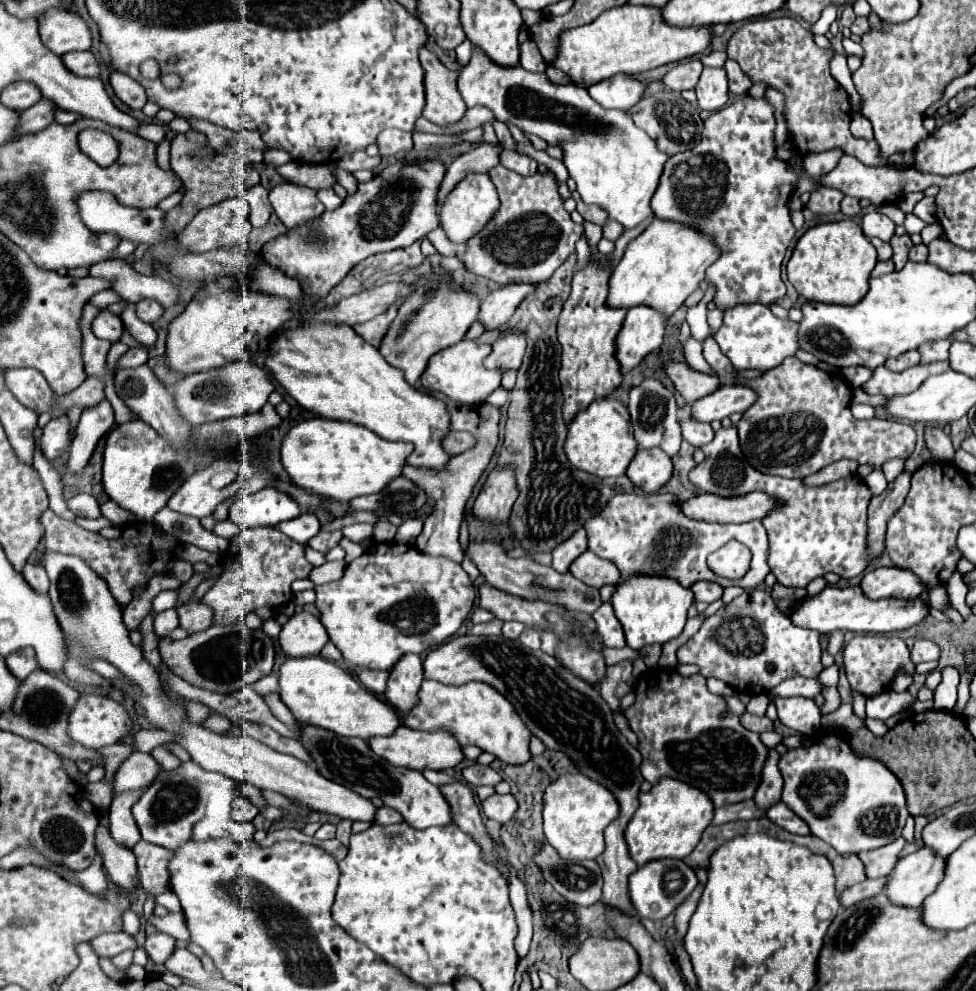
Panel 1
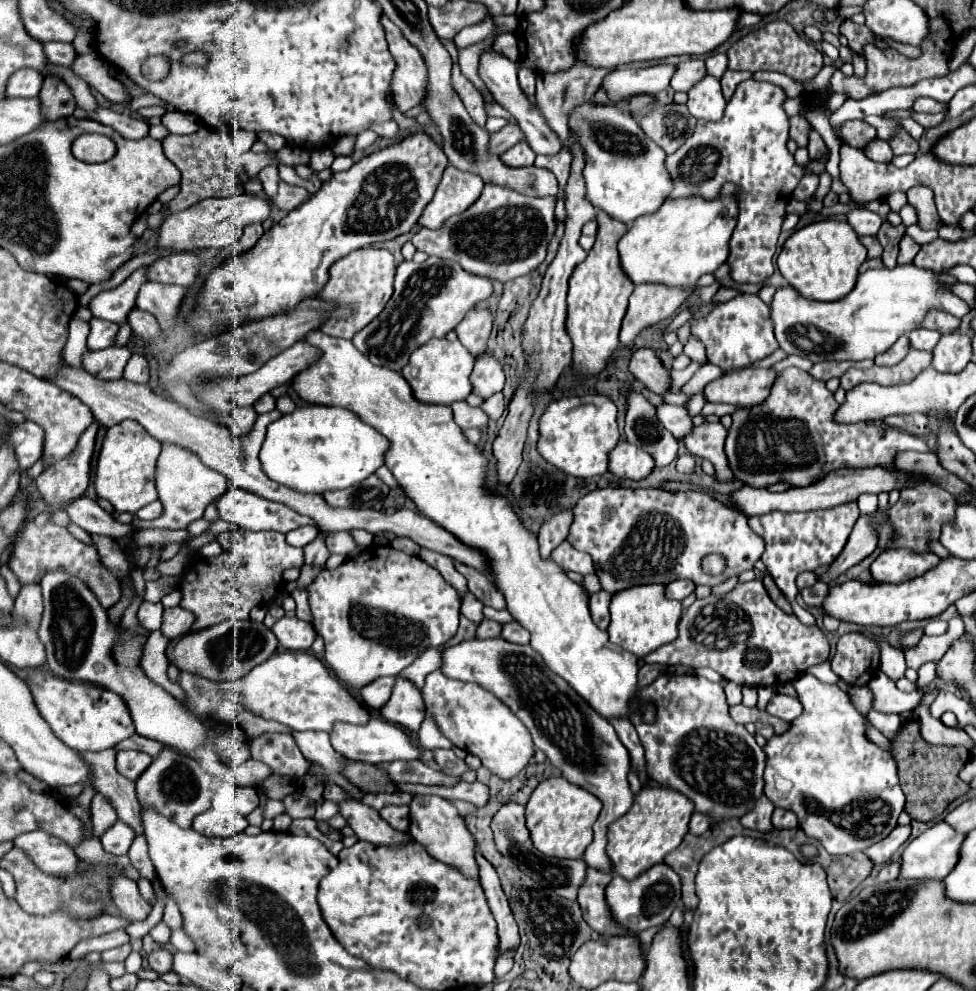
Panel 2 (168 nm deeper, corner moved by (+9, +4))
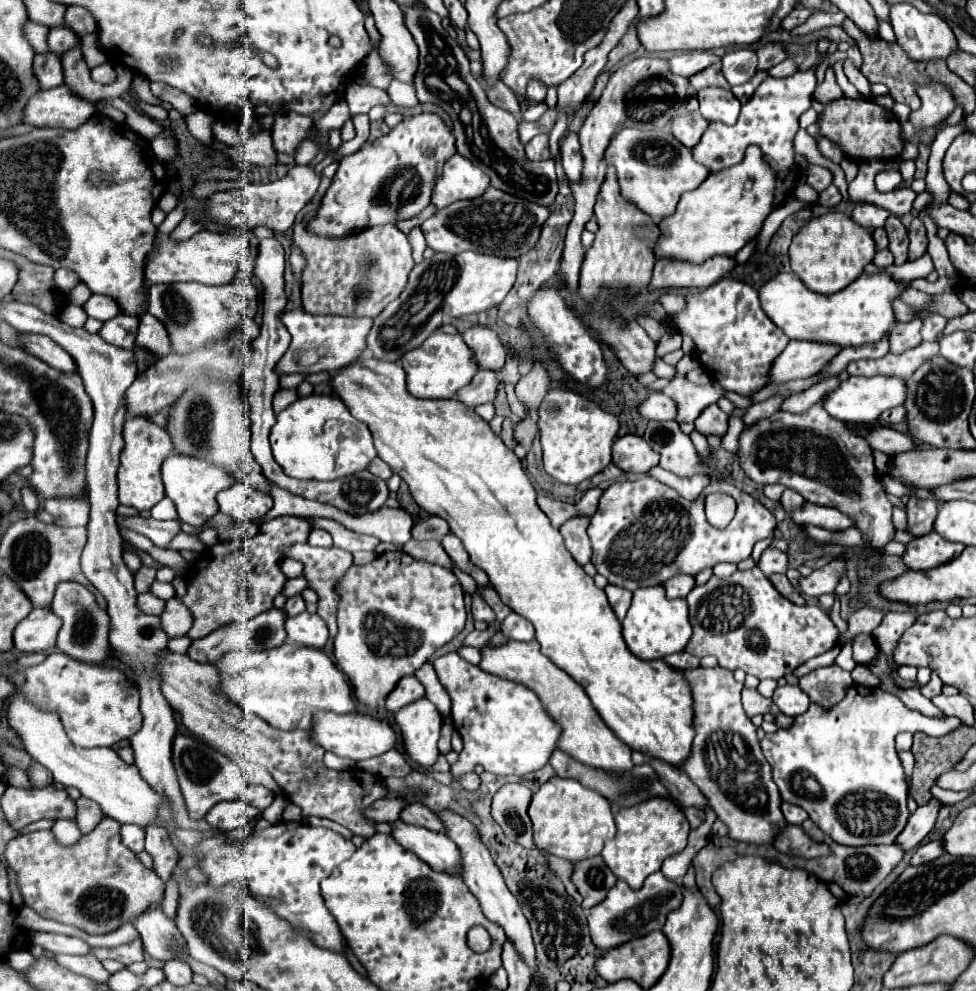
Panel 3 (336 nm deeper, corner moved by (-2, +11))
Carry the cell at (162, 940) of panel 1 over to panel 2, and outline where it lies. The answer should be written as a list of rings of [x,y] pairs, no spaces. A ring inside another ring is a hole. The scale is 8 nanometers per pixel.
[[[164,947],[154,949],[148,953],[148,963],[150,963],[150,969],[154,969],[156,973],[168,973],[172,967],[172,953]]]

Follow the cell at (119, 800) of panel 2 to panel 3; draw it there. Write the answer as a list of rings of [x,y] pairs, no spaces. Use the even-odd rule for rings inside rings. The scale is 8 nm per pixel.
[[[147,826],[147,844],[145,850],[151,854],[153,858],[153,870],[161,880],[169,880],[173,868],[175,868],[175,848],[171,846],[167,832],[159,830],[157,826]]]

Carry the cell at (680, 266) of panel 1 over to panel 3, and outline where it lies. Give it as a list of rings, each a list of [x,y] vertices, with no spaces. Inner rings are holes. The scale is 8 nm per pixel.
[[[749,146],[745,152],[743,162],[737,166],[719,170],[715,174],[709,174],[707,180],[697,188],[687,194],[683,194],[677,212],[671,218],[665,218],[659,222],[661,236],[659,242],[655,244],[655,256],[657,258],[679,258],[687,262],[705,262],[707,258],[715,254],[723,256],[735,256],[751,238],[755,238],[765,222],[765,218],[773,212],[773,202],[775,202],[775,186],[777,186],[777,172],[765,162],[763,152],[759,146]],[[751,180],[751,188],[745,190],[745,182]]]

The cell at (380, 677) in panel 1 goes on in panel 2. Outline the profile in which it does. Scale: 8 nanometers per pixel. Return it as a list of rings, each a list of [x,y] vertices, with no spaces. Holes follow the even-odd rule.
[[[378,677],[370,685],[364,685],[360,689],[360,695],[370,707],[380,709],[384,705],[384,701],[388,701],[392,685],[394,685],[394,677]]]

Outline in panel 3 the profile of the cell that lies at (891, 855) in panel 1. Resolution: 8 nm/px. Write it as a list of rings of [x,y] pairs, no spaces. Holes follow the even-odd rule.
[[[931,798],[927,804],[919,806],[910,815],[905,830],[899,834],[899,838],[897,838],[899,846],[903,846],[903,850],[917,848],[921,844],[921,840],[933,830],[939,810],[941,810],[941,802],[937,798]]]

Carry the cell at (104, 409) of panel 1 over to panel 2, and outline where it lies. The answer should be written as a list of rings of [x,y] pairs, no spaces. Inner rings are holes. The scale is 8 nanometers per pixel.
[[[94,421],[78,439],[78,445],[64,459],[50,465],[36,479],[38,491],[44,501],[52,507],[64,507],[88,489],[90,481],[90,459],[94,453],[98,421]]]

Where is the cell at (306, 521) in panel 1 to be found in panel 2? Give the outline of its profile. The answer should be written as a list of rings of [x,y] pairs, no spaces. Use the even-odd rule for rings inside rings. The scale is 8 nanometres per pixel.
[[[304,525],[304,527],[298,527],[294,531],[288,531],[286,533],[286,541],[288,545],[294,545],[294,547],[304,547],[308,541],[312,541],[314,537],[318,535],[318,529],[314,525]]]

